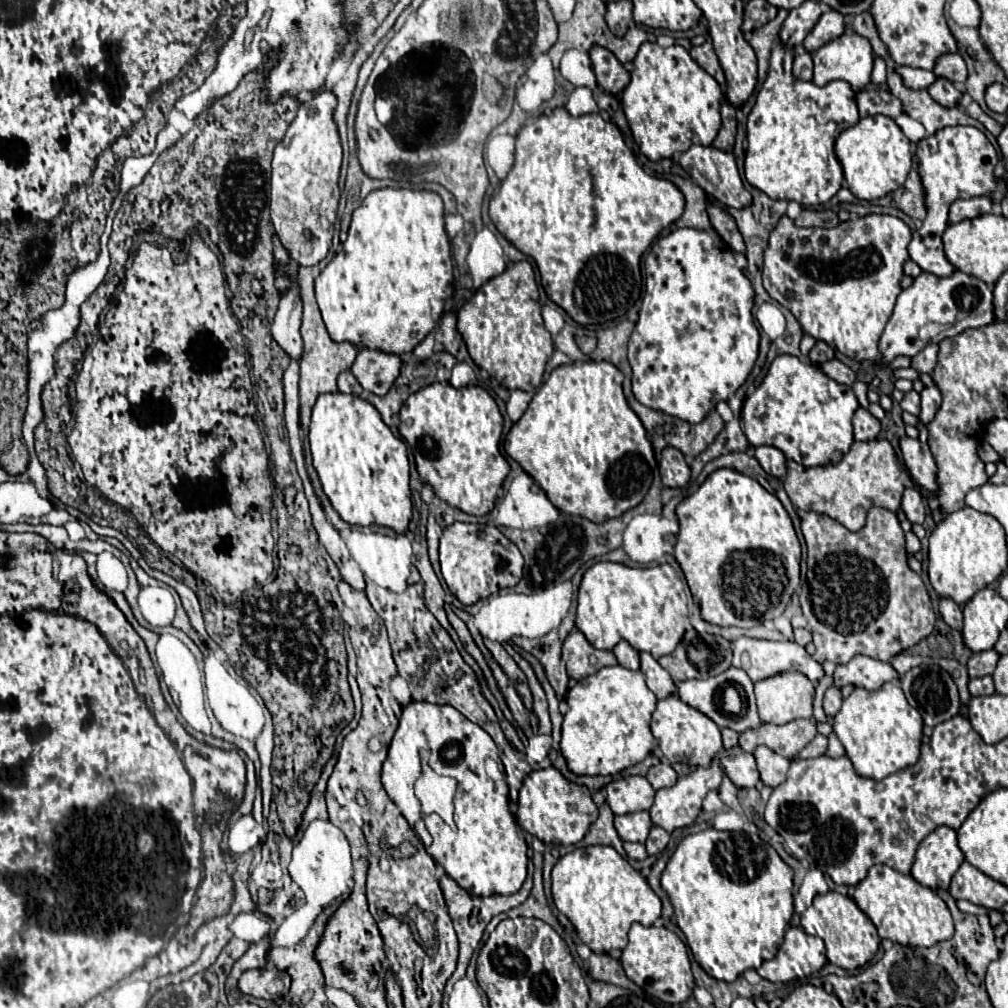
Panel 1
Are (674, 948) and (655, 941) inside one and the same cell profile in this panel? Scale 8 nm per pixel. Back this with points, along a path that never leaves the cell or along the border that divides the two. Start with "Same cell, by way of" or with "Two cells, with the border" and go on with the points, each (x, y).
Same cell, by way of (668, 943)

